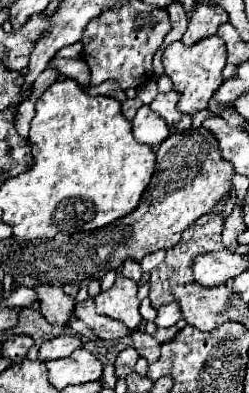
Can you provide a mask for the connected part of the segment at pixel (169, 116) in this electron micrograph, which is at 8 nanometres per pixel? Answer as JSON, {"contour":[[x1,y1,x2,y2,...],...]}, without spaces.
{"contour":[[169,91,169,93,159,93,153,103,151,109,155,113,159,113,167,125,175,125,183,115,177,111,177,101,179,101,179,93,177,91]]}

